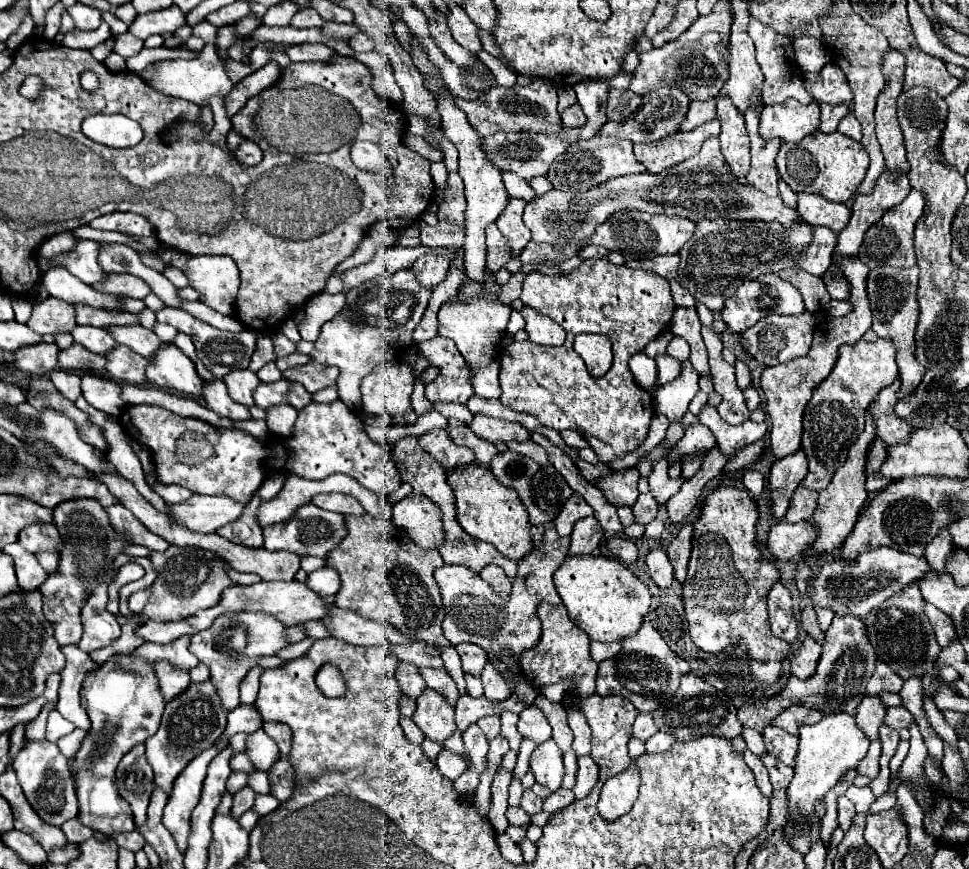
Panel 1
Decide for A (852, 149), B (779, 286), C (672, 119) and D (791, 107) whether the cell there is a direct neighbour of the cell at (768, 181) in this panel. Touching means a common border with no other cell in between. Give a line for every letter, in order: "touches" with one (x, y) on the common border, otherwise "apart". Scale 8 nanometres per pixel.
A: touches (775, 161)
B: apart
C: apart
D: touches (761, 135)

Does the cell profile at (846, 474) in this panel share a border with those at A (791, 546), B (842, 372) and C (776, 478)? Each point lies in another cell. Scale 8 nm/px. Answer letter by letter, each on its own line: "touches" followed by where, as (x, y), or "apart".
A: touches (816, 538)
B: touches (847, 451)
C: apart

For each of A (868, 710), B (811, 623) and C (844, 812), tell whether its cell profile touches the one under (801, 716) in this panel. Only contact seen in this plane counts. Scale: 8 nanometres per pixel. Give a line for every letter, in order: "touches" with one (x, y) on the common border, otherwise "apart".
A: apart
B: apart
C: apart

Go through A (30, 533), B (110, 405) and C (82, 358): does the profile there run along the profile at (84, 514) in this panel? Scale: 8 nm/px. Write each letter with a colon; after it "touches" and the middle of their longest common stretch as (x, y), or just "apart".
A: touches (61, 536)
B: apart
C: apart

